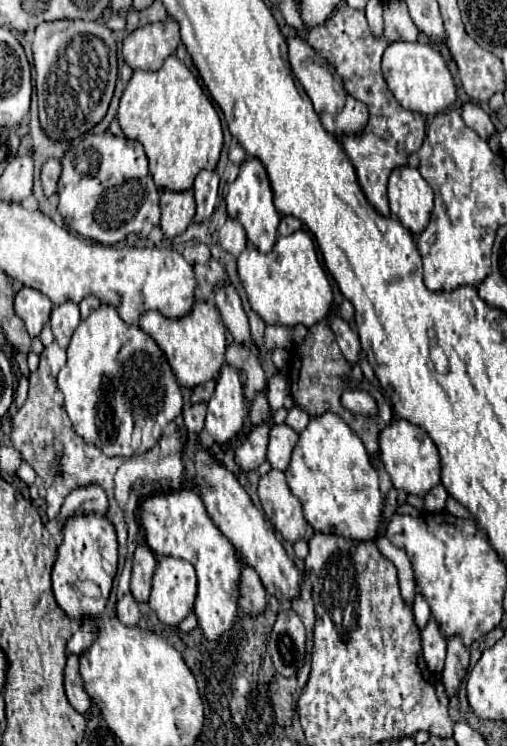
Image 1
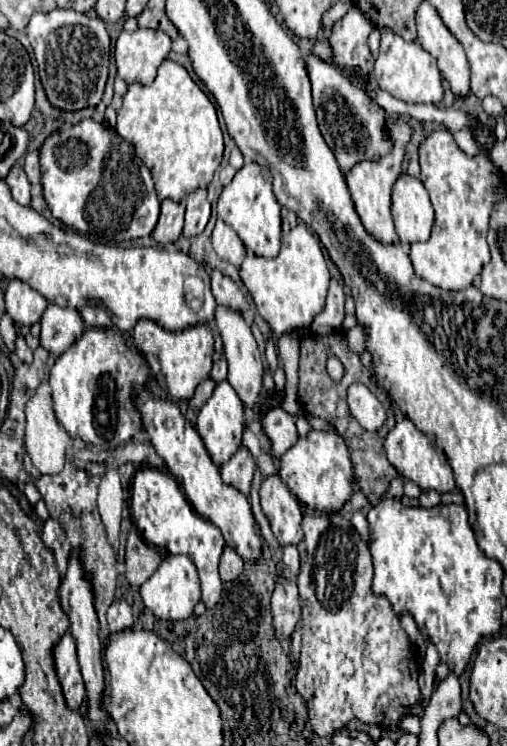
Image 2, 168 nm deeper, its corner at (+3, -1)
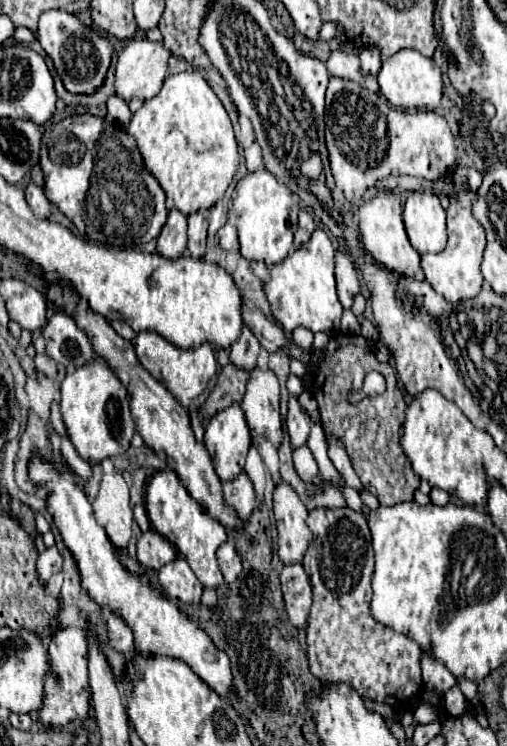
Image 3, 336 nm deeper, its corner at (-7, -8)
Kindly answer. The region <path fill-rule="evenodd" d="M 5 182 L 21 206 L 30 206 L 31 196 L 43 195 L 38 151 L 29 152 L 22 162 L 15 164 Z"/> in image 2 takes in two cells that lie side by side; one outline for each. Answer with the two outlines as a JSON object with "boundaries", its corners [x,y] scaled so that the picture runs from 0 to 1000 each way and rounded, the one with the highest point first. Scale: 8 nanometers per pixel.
{"boundaries":[[[[61,202],[43,213],[47,232],[61,248],[61,261],[85,261],[81,236],[79,236],[79,217],[75,202]]],[[[43,217],[30,220],[12,236],[10,244],[16,247],[28,268],[41,276],[61,273],[61,248],[47,232]]]]}

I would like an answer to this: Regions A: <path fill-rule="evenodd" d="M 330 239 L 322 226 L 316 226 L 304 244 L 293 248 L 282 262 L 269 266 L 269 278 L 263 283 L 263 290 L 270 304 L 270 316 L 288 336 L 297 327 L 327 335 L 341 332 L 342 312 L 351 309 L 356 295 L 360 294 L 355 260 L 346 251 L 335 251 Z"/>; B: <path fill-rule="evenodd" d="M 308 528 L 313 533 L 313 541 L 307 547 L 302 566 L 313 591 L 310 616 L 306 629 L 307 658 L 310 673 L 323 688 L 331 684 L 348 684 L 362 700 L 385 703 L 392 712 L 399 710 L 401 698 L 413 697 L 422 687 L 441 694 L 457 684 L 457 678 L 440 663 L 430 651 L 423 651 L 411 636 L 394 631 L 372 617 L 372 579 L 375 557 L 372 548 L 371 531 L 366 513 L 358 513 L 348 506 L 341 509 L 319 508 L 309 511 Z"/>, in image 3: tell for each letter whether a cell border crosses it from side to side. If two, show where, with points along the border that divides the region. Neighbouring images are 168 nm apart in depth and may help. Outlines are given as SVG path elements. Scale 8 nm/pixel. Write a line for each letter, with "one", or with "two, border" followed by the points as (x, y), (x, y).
A: two, border (336, 251), (334, 253), (334, 279), (337, 299), (344, 309)
B: two, border (423, 651), (420, 655), (420, 673), (424, 686)

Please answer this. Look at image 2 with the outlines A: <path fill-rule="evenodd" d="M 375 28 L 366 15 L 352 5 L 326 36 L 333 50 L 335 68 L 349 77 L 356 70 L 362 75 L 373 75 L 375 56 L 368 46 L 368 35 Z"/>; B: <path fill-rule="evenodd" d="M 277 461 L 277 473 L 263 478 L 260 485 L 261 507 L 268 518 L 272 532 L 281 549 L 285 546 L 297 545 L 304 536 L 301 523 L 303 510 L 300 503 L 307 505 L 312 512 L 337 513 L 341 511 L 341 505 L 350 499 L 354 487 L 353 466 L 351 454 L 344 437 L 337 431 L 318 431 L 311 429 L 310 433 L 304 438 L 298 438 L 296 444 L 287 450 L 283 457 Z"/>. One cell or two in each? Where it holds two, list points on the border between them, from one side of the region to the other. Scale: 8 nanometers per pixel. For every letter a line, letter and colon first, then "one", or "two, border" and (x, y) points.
A: one
B: two, border (276, 473), (295, 495), (299, 503)

